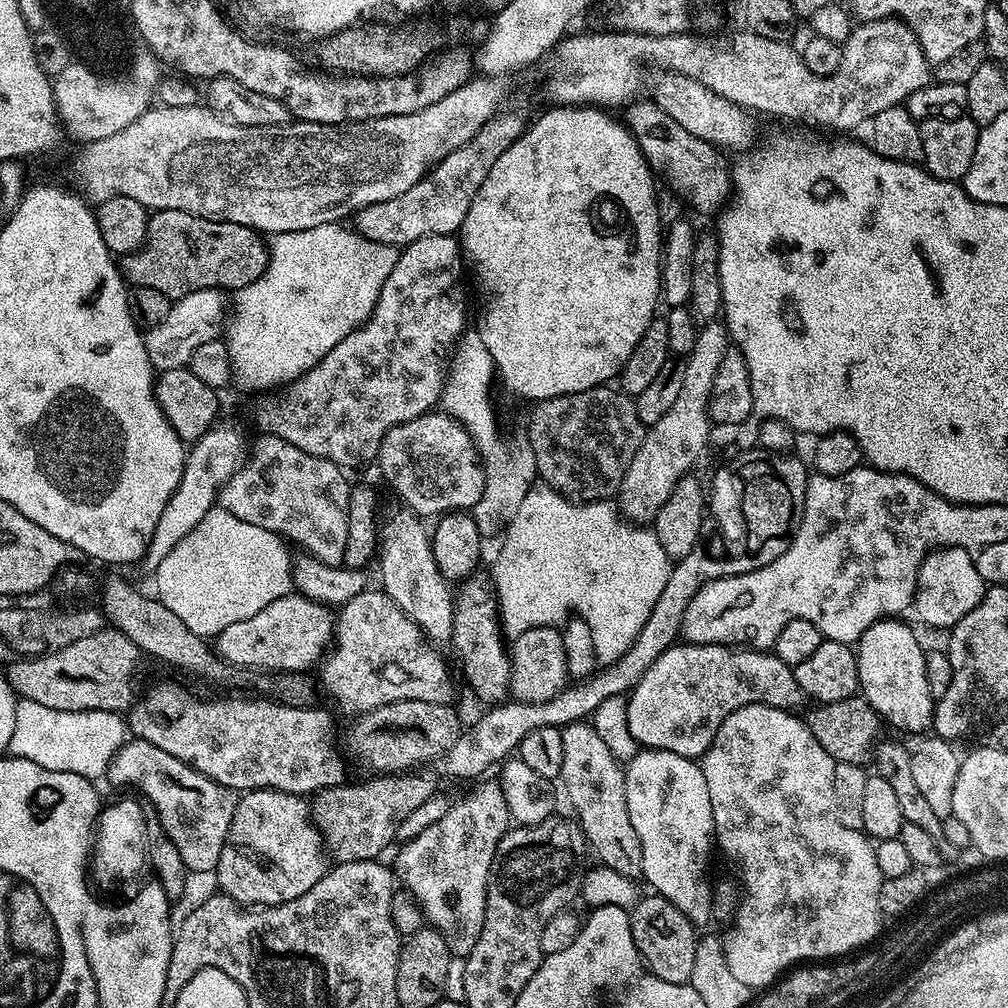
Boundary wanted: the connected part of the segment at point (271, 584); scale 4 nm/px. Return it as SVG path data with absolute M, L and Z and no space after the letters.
M213 506L206 518L162 558L162 562L154 569L158 599L163 602L186 626L197 630L215 629L230 622L242 622L242 618L250 618L262 610L270 602L289 595L292 583L293 559L288 558L289 545L275 532L262 526L250 526L250 522L242 522L242 518L234 518L225 508Z

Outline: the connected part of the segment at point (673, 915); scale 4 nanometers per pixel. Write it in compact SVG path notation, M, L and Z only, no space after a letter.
M659 894L651 895L641 895L636 905L630 909L630 930L634 934L634 946L638 946L640 959L648 971L662 978L662 982L689 983L694 967L698 929L690 922L690 918L686 918L686 914L682 914L682 910L678 910L678 906L674 906L674 902Z

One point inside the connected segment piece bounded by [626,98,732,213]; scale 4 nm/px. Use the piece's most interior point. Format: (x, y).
(691, 167)

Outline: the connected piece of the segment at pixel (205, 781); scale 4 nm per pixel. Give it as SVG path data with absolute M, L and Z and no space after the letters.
M135 738L129 739L114 754L106 776L116 784L137 788L139 795L149 800L170 842L178 846L178 854L182 854L189 873L215 873L236 809L238 796L233 789L203 776L197 768L174 758L174 754L166 754L166 750L158 750L158 746Z

